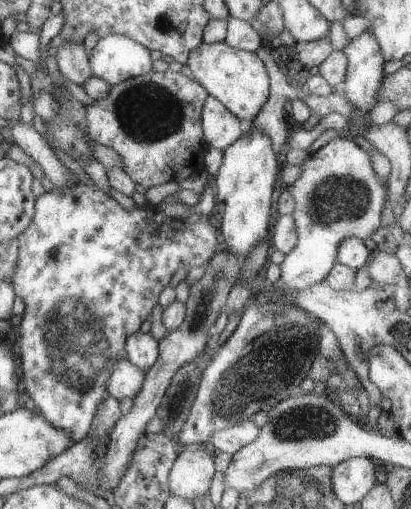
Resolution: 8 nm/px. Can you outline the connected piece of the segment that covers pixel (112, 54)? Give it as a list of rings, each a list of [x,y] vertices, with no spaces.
[[[120,34],[100,37],[88,57],[90,73],[109,86],[119,84],[151,71],[149,52],[132,38]]]

